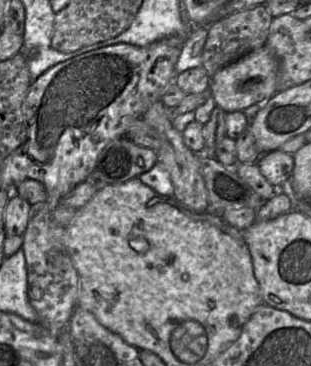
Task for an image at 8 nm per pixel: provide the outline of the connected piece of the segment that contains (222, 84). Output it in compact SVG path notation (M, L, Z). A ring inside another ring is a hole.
M264 45L223 67L210 79L209 91L216 105L225 112L243 111L254 104L264 104L276 93L278 62Z

